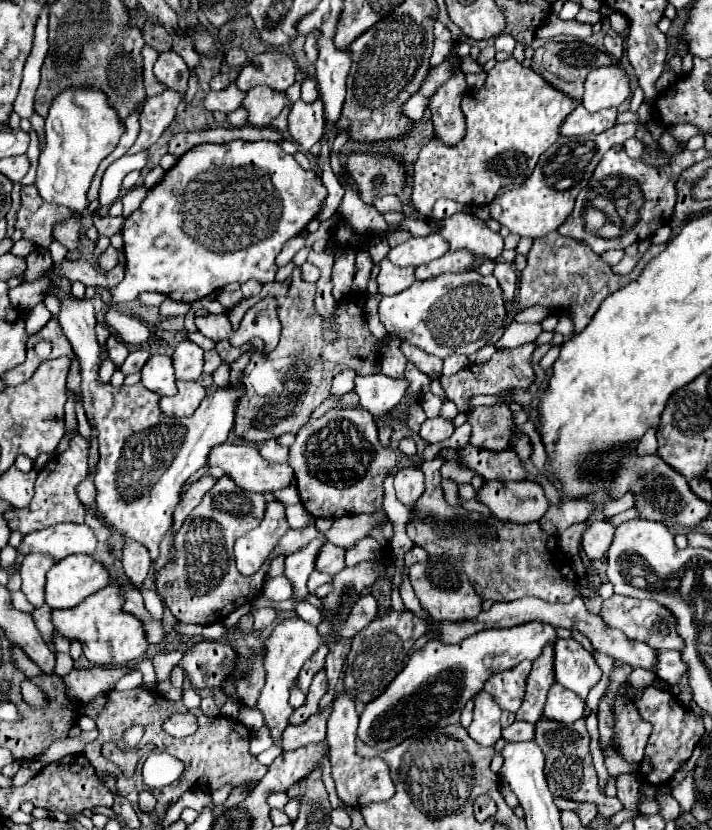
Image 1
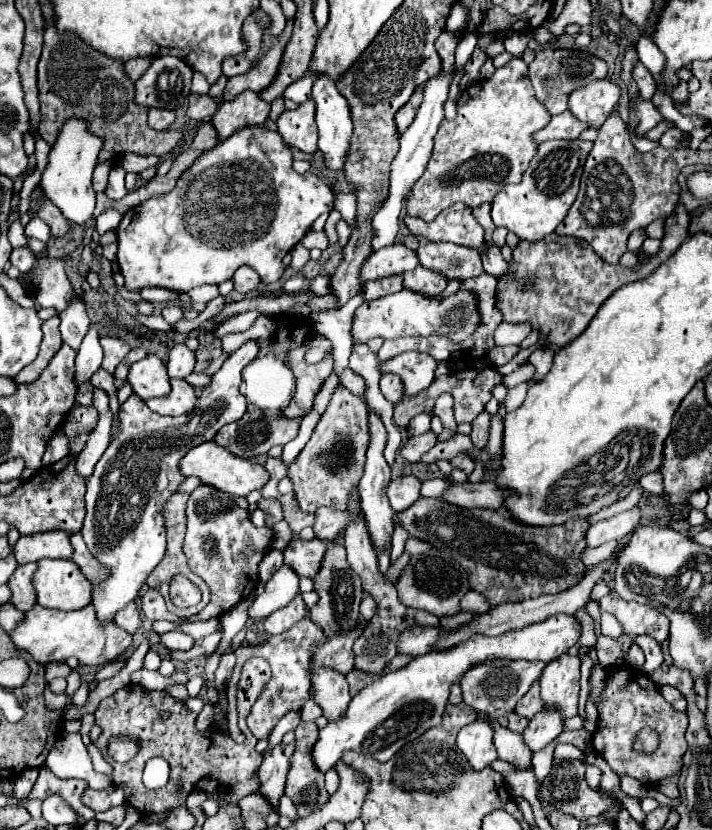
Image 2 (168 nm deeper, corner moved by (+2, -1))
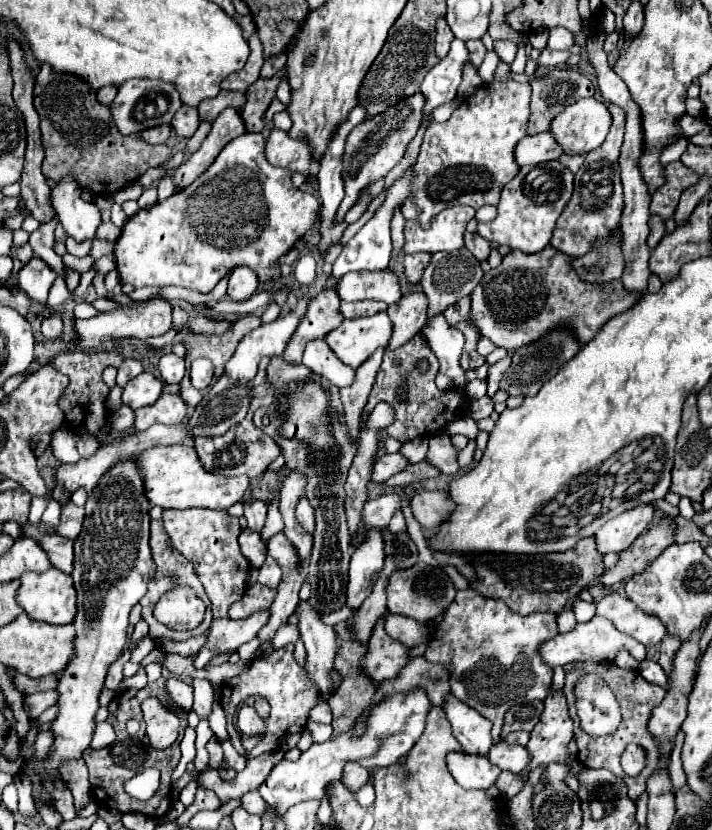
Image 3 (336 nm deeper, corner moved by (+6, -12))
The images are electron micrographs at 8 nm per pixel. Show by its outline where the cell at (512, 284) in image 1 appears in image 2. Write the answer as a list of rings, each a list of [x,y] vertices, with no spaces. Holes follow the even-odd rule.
[[[492,246],[482,256],[482,262],[484,262],[484,272],[494,276],[494,278],[502,278],[502,274],[506,274],[506,270],[508,270],[508,262],[502,258],[498,246]]]

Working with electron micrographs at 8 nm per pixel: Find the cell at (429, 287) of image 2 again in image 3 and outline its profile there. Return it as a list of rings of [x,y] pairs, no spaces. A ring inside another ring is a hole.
[[[412,293],[404,295],[396,305],[390,305],[386,309],[390,321],[392,321],[392,337],[388,343],[388,349],[398,349],[406,345],[414,335],[418,335],[426,323],[426,295],[424,293]]]

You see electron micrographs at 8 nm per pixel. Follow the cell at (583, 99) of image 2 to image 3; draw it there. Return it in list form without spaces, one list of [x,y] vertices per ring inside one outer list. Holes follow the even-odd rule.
[[[590,97],[568,105],[558,117],[554,117],[550,131],[564,153],[586,155],[602,145],[610,125],[612,117],[608,107],[602,101]]]

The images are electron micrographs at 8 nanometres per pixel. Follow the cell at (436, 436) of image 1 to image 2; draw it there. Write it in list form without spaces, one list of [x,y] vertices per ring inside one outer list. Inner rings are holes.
[[[428,430],[424,434],[418,434],[418,436],[412,436],[412,438],[406,440],[406,444],[402,448],[402,456],[408,462],[418,462],[436,442],[438,442],[438,436],[432,430]]]

